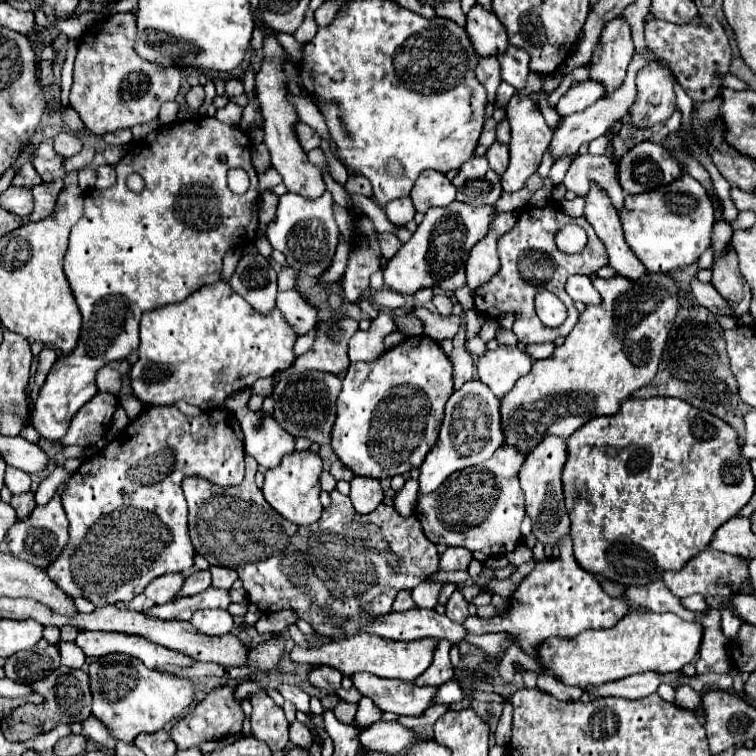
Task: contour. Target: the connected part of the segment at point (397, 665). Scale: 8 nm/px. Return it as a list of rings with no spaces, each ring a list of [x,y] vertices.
[[[359,633],[353,637],[347,637],[343,641],[331,641],[319,649],[299,649],[293,647],[289,653],[293,661],[297,663],[315,663],[315,665],[331,665],[333,669],[339,669],[343,675],[351,677],[355,673],[371,673],[377,677],[389,677],[389,679],[401,679],[401,681],[415,681],[433,659],[435,639],[419,639],[419,641],[387,641],[381,637],[371,637],[367,633]]]

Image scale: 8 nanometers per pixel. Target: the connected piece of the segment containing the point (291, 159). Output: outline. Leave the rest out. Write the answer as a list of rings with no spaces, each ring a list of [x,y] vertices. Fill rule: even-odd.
[[[267,37],[263,49],[265,49],[265,59],[255,77],[255,91],[261,101],[261,113],[265,119],[263,131],[265,131],[265,145],[269,147],[269,153],[271,153],[271,165],[279,171],[279,175],[283,177],[283,185],[291,193],[297,193],[307,199],[317,199],[323,195],[325,183],[321,179],[319,167],[315,167],[307,161],[305,151],[301,149],[301,145],[297,143],[295,133],[293,133],[293,125],[299,119],[297,119],[295,109],[291,107],[291,103],[285,97],[285,81],[283,81],[283,71],[281,71],[283,69],[283,47],[277,43],[275,37]]]

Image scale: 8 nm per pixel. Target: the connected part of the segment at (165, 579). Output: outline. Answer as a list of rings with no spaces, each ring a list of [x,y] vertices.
[[[175,573],[175,575],[163,575],[155,581],[151,581],[147,587],[145,587],[145,597],[149,597],[153,603],[167,603],[167,601],[173,601],[177,597],[177,593],[181,591],[183,587],[183,581],[185,577],[181,573]]]

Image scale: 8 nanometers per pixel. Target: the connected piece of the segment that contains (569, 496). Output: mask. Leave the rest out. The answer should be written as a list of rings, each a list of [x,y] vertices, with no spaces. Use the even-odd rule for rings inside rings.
[[[655,397],[655,399],[627,399],[619,413],[609,417],[595,417],[587,421],[581,429],[577,429],[567,439],[567,461],[563,465],[563,495],[567,513],[571,517],[571,539],[573,539],[573,553],[581,569],[587,569],[593,575],[603,575],[605,579],[611,579],[623,587],[643,587],[651,581],[657,581],[663,577],[665,571],[679,571],[683,565],[695,557],[695,553],[701,553],[709,541],[713,539],[713,533],[719,525],[729,521],[739,513],[739,509],[751,499],[755,489],[755,479],[749,469],[749,461],[741,457],[737,433],[719,417],[713,417],[711,413],[703,413],[683,399],[671,399],[671,397]]]

